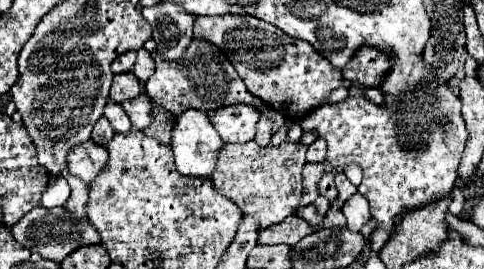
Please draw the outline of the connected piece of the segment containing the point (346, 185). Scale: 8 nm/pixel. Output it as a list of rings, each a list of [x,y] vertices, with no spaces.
[[[336,173],[336,189],[338,189],[338,197],[336,197],[336,201],[332,203],[332,207],[338,207],[338,209],[340,209],[354,193],[358,193],[358,187],[352,185],[344,173]]]

